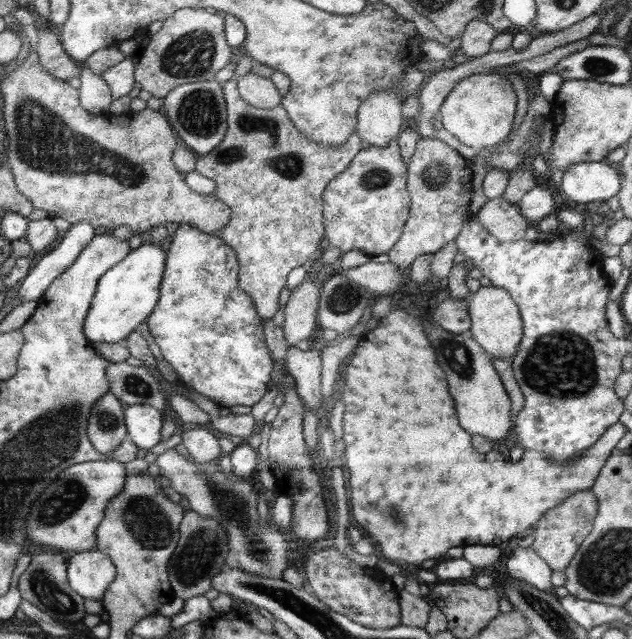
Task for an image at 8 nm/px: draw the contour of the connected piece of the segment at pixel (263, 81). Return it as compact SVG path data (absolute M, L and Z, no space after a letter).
M249 71L243 76L235 76L238 92L244 101L259 109L271 109L280 105L282 94L270 78Z

